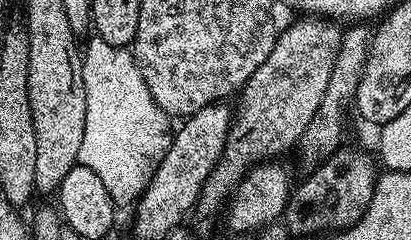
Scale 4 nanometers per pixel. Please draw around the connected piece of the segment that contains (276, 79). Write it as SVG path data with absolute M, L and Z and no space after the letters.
M306 16L301 20L303 22L292 23L291 26L283 32L283 34L281 31L281 33L279 33L277 37L275 37L272 52L268 52L268 60L264 60L264 64L260 64L260 68L256 68L256 72L252 72L252 76L242 86L240 93L237 95L236 101L238 101L238 110L236 106L236 109L232 114L230 131L228 132L226 143L224 144L224 148L222 149L222 155L220 156L220 160L214 164L214 167L212 168L206 182L203 183L202 194L198 197L198 203L196 205L196 215L198 214L198 218L202 222L212 221L213 218L217 216L217 214L219 217L220 211L227 205L230 195L234 193L234 189L238 187L239 182L242 181L242 177L246 175L247 170L249 170L251 166L255 164L261 164L267 161L267 159L269 159L271 156L278 156L274 154L282 154L285 152L285 150L292 149L293 146L295 149L295 147L297 147L299 143L301 143L304 132L308 128L308 123L310 123L312 120L312 116L316 116L316 108L320 108L320 104L324 100L324 92L328 88L328 76L330 75L330 69L332 68L332 64L334 63L334 52L338 49L338 45L340 44L340 40L342 39L343 27L333 20L319 18L317 16Z

